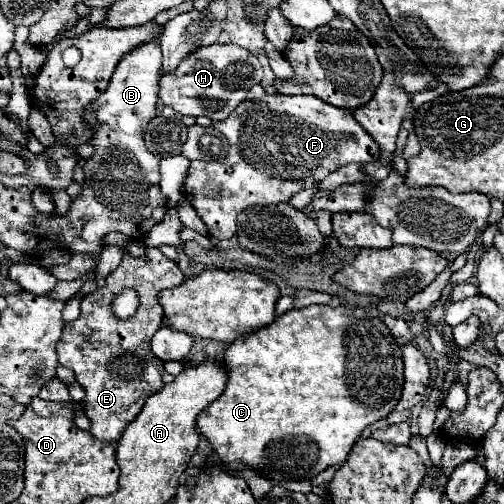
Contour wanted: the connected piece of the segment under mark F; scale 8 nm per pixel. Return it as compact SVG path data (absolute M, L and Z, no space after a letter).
M276 92L266 94L260 100L244 100L242 104L238 104L232 116L222 122L214 122L212 126L226 136L230 150L220 162L192 162L184 182L184 196L194 206L198 216L208 226L212 238L216 240L230 240L236 234L236 218L248 206L288 202L292 194L300 192L302 188L312 188L340 166L354 162L368 164L378 158L376 142L368 136L368 132L364 132L364 128L360 128L360 124L348 110L336 108L332 104L326 104L324 100L304 94L286 96Z

